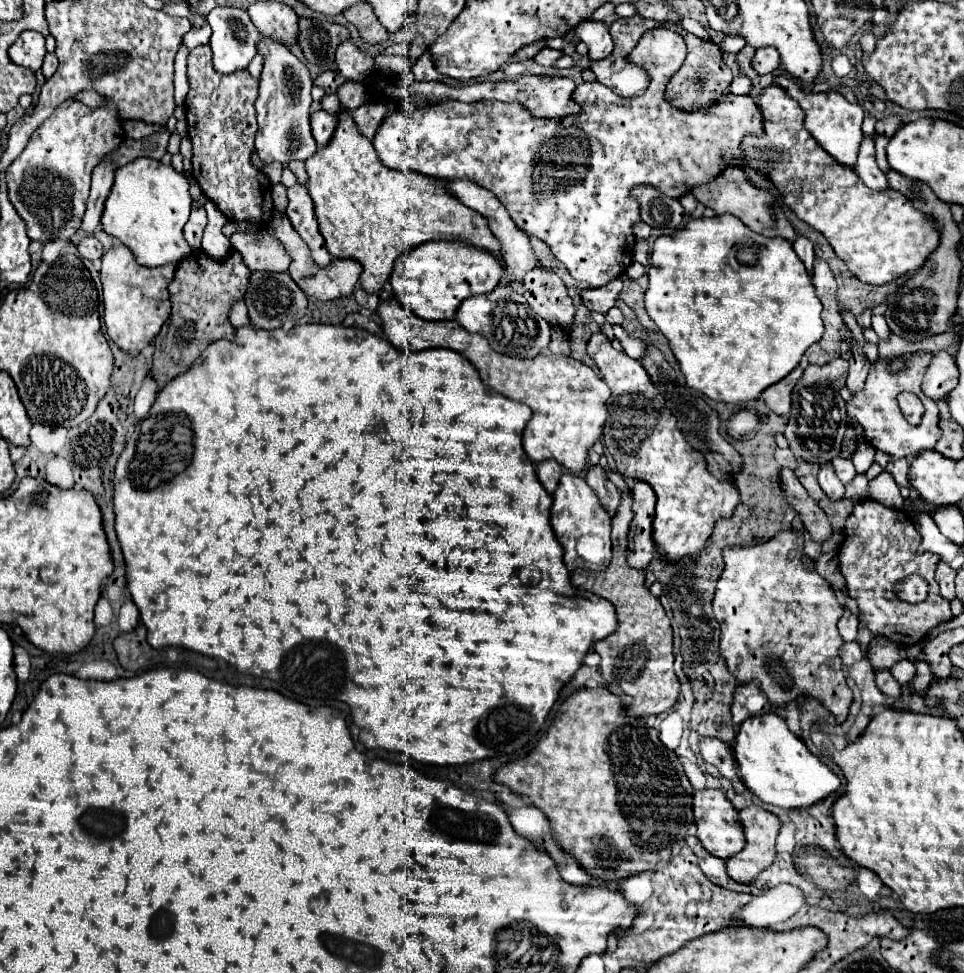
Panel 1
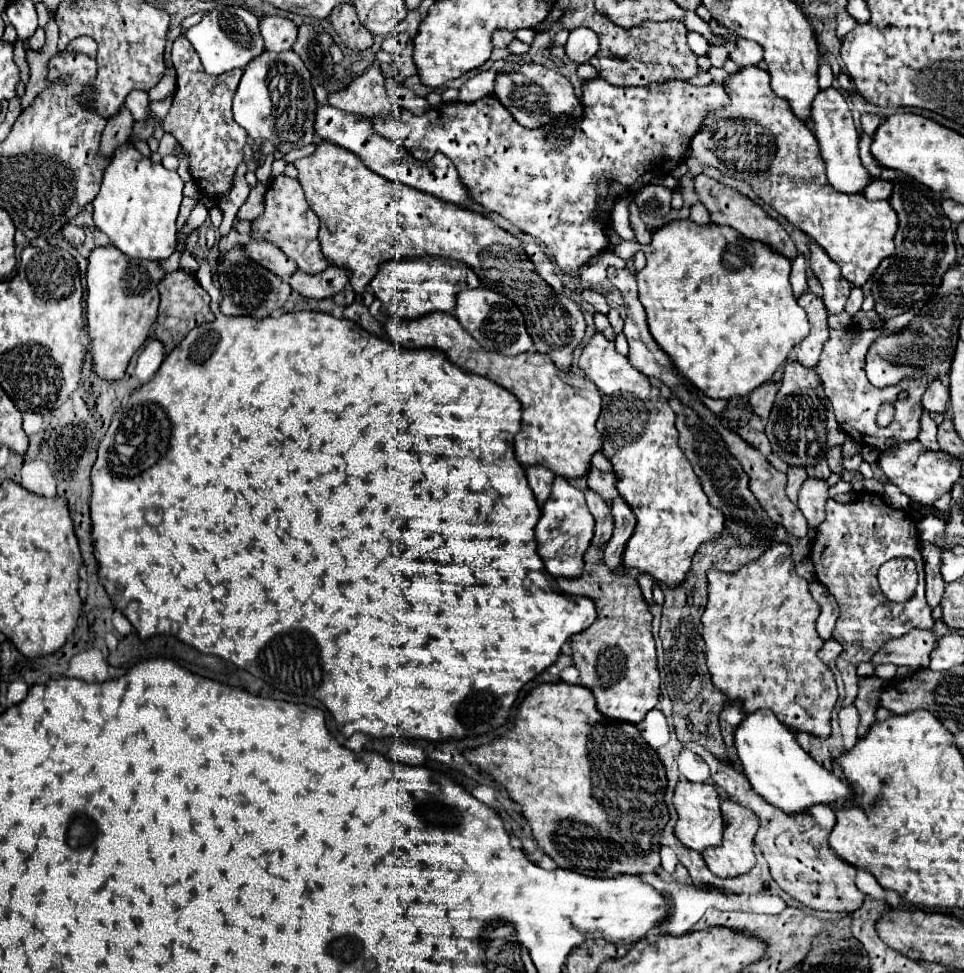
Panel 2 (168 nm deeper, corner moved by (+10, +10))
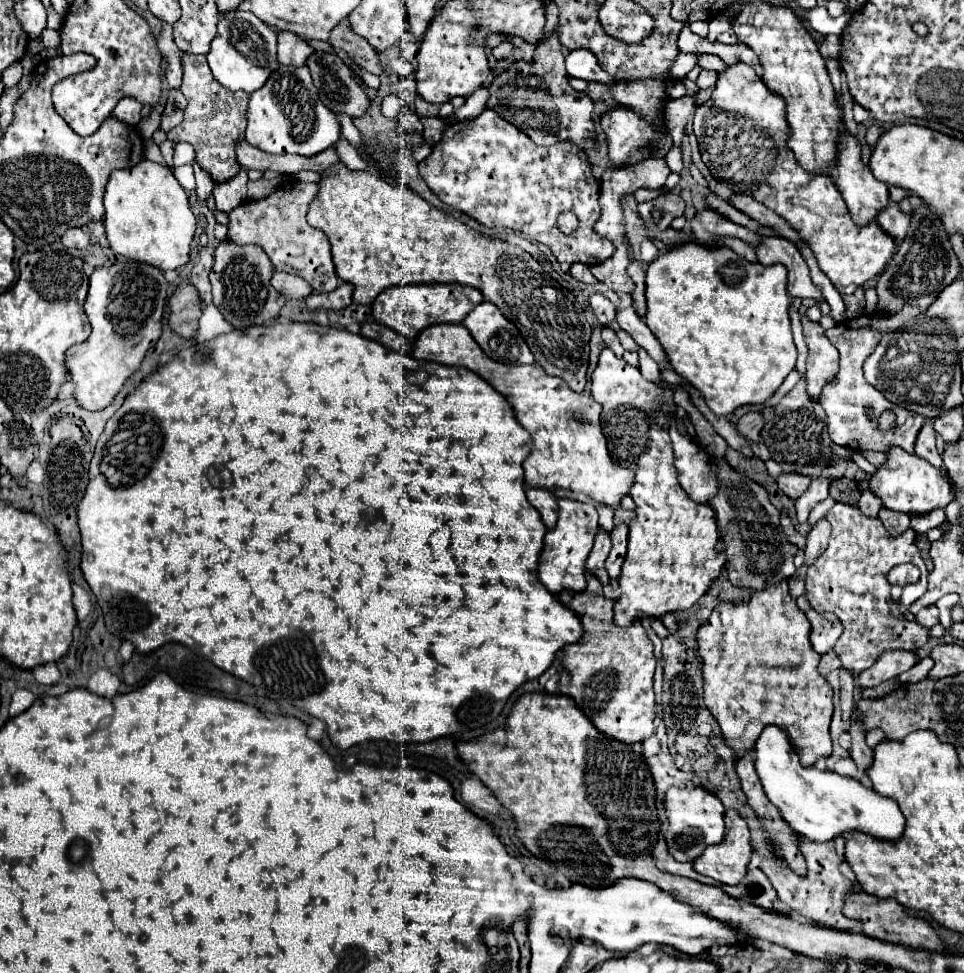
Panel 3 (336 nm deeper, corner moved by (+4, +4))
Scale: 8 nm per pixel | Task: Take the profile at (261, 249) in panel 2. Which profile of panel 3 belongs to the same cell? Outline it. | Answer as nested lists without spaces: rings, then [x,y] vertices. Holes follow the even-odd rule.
[[[275,270],[273,276],[271,276],[271,284],[279,292],[283,292],[287,298],[293,298],[293,300],[295,298],[305,298],[307,294],[313,292],[309,288],[309,284],[301,276],[297,276],[293,272],[279,272],[279,270]]]

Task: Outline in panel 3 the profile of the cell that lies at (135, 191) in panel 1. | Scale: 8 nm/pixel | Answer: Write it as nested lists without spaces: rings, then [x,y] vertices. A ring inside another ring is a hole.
[[[141,160],[139,164],[135,164],[131,168],[111,172],[109,182],[105,186],[105,220],[103,220],[103,224],[105,224],[109,246],[115,254],[119,254],[127,260],[147,262],[161,270],[177,270],[179,266],[189,262],[189,250],[191,250],[191,240],[195,234],[197,220],[189,208],[189,196],[181,188],[181,184],[175,180],[173,172],[167,166],[155,164],[151,160]]]

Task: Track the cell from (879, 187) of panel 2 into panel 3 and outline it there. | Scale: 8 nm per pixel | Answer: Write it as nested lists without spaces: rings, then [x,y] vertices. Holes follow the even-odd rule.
[[[889,202],[879,214],[877,214],[877,222],[883,230],[887,230],[887,234],[891,234],[895,238],[895,242],[899,244],[903,240],[903,232],[907,232],[907,220],[909,216],[901,212],[897,202]]]

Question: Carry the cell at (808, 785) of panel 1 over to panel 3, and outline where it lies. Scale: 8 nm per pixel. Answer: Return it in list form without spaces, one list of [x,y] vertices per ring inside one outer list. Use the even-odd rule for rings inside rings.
[[[765,726],[753,750],[761,786],[769,802],[779,808],[793,832],[815,842],[833,840],[849,830],[863,830],[881,840],[897,840],[903,834],[905,818],[895,800],[877,794],[855,778],[829,770],[817,770],[815,766],[803,766],[787,734],[779,726]]]

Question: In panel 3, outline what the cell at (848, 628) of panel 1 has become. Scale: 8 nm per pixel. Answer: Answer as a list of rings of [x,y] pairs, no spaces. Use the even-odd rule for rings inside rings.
[[[809,610],[807,618],[809,618],[811,628],[813,628],[813,632],[811,632],[811,644],[815,646],[815,650],[819,654],[829,652],[835,646],[835,642],[839,640],[839,636],[843,634],[841,620],[835,618],[835,616],[833,618],[825,618],[823,614],[819,614],[815,610]]]

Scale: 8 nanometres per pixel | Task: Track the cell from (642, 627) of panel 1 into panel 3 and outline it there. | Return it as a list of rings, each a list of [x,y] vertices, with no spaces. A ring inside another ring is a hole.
[[[587,570],[587,588],[583,592],[565,590],[559,600],[581,614],[583,638],[565,646],[565,670],[561,672],[559,692],[571,696],[591,722],[605,734],[627,744],[643,742],[655,732],[655,654],[653,644],[639,620],[631,626],[615,626],[613,606],[615,600],[603,596],[603,584]]]

